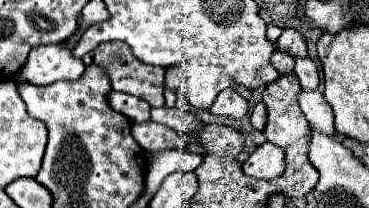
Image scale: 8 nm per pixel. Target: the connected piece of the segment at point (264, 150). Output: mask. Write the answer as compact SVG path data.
M265 142L257 146L243 162L243 172L251 178L277 178L285 170L285 154L279 146Z

